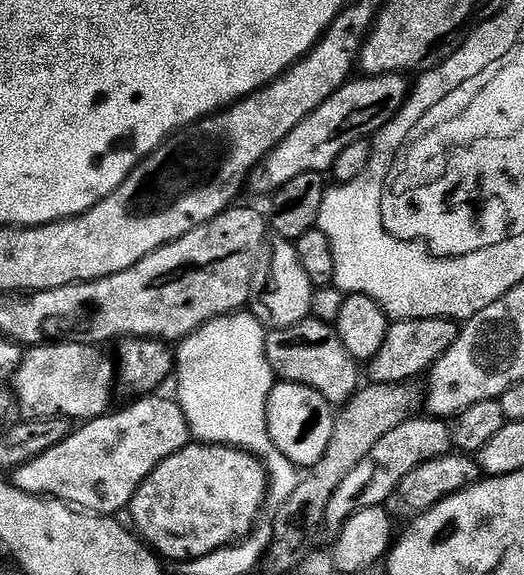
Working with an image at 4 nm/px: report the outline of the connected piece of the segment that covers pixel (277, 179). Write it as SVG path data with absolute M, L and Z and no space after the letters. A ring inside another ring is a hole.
M387 73L370 77L367 75L357 76L342 86L318 111L306 115L274 151L266 157L261 165L256 167L250 178L250 189L256 193L271 195L276 190L286 187L290 179L295 179L297 175L307 173L327 174L331 170L334 159L350 147L350 143L371 138L379 133L381 127L390 123L394 115L398 115L400 110L408 102L410 92L409 78L402 73Z

